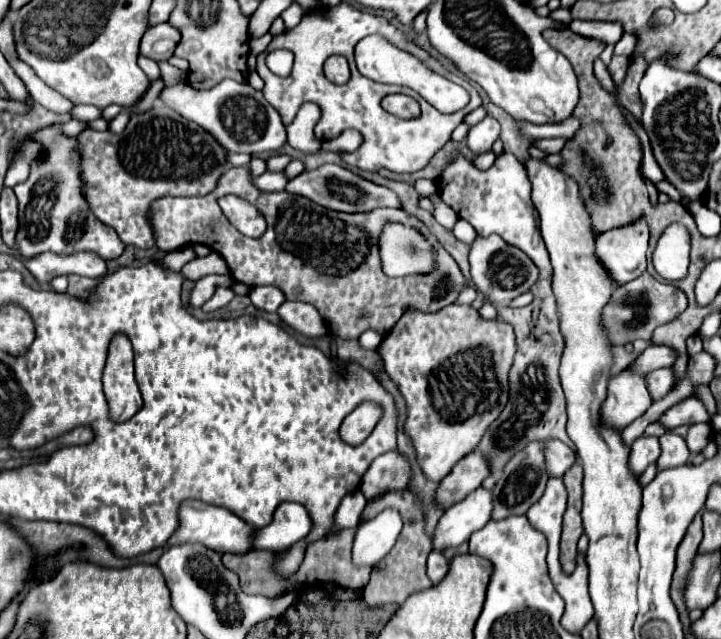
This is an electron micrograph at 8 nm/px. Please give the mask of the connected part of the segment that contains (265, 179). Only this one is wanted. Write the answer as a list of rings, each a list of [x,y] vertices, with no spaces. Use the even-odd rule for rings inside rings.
[[[263,173],[261,177],[255,177],[253,179],[253,185],[263,191],[263,193],[269,193],[269,191],[283,191],[285,189],[285,175],[283,173]]]

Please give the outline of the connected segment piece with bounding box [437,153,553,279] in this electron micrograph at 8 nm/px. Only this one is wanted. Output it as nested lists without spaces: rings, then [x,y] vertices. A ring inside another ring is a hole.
[[[457,155],[437,179],[441,199],[451,205],[459,217],[467,219],[477,235],[487,237],[497,233],[509,245],[521,249],[545,275],[547,279],[553,277],[553,265],[549,261],[549,251],[539,231],[539,215],[531,201],[531,181],[527,177],[527,169],[511,155],[501,155],[489,171],[477,171],[473,163],[461,155]]]

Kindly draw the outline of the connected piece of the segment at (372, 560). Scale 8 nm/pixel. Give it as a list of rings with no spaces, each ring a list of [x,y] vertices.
[[[388,509],[369,521],[361,521],[353,543],[353,563],[357,567],[379,563],[395,545],[402,526],[399,513]]]

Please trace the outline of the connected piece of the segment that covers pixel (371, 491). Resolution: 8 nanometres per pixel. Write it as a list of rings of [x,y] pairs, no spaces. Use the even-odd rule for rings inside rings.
[[[399,451],[379,455],[361,481],[361,491],[373,499],[383,489],[405,489],[409,483],[409,463]]]

